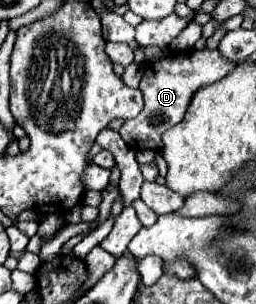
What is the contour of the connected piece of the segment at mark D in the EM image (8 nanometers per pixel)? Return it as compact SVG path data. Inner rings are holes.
M191 49L189 55L167 55L157 61L147 61L141 65L141 81L139 81L139 91L143 93L145 107L143 111L135 117L123 123L119 129L121 139L133 149L133 151L143 151L143 149L161 149L161 135L171 129L173 125L181 123L185 117L185 111L193 99L193 95L211 85L221 81L227 73L235 69L235 61L227 61L221 57L219 49L203 49L195 51Z

